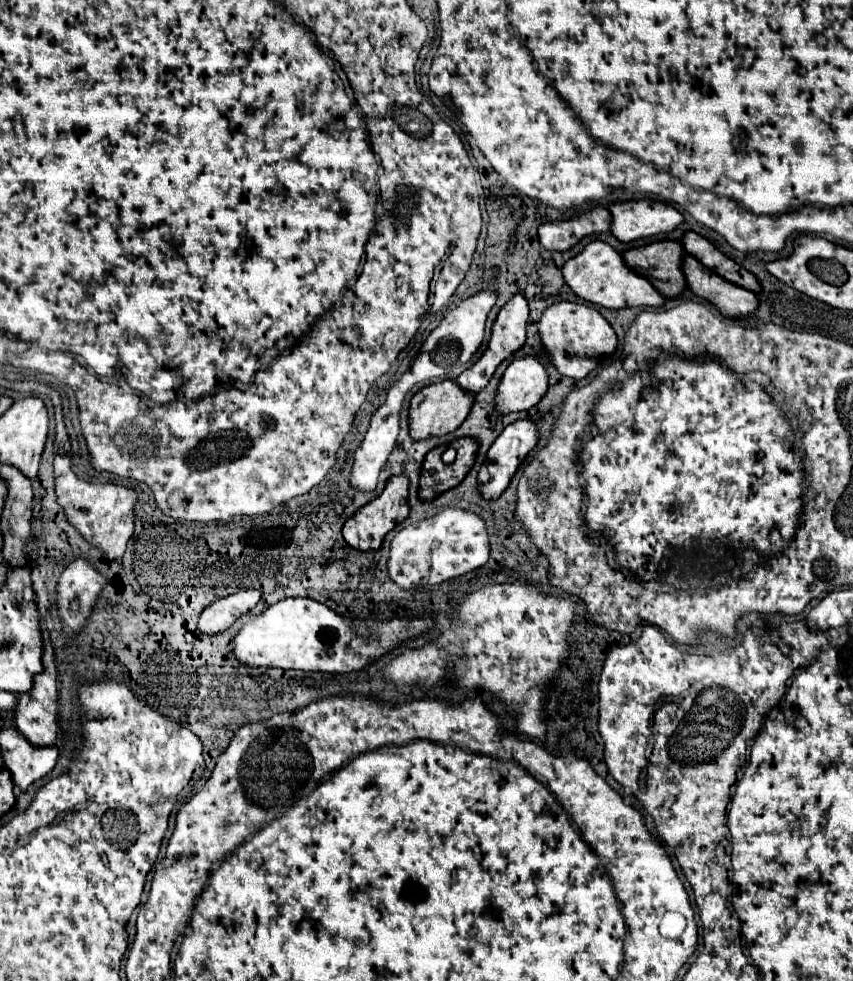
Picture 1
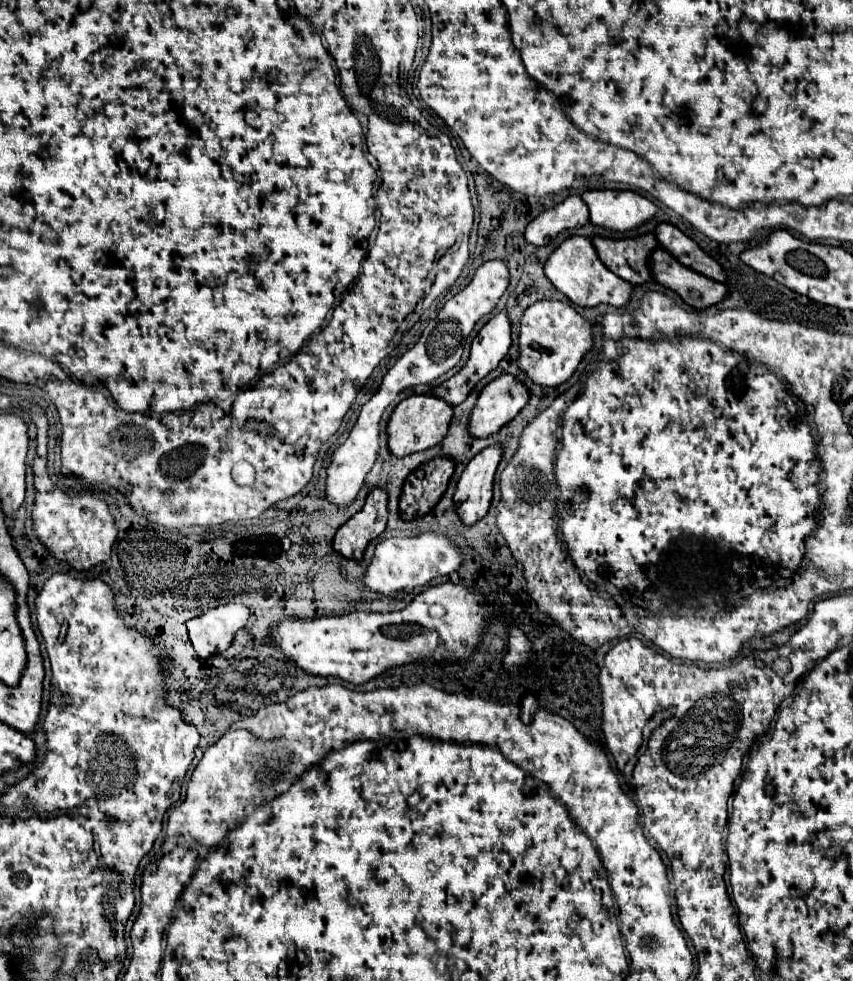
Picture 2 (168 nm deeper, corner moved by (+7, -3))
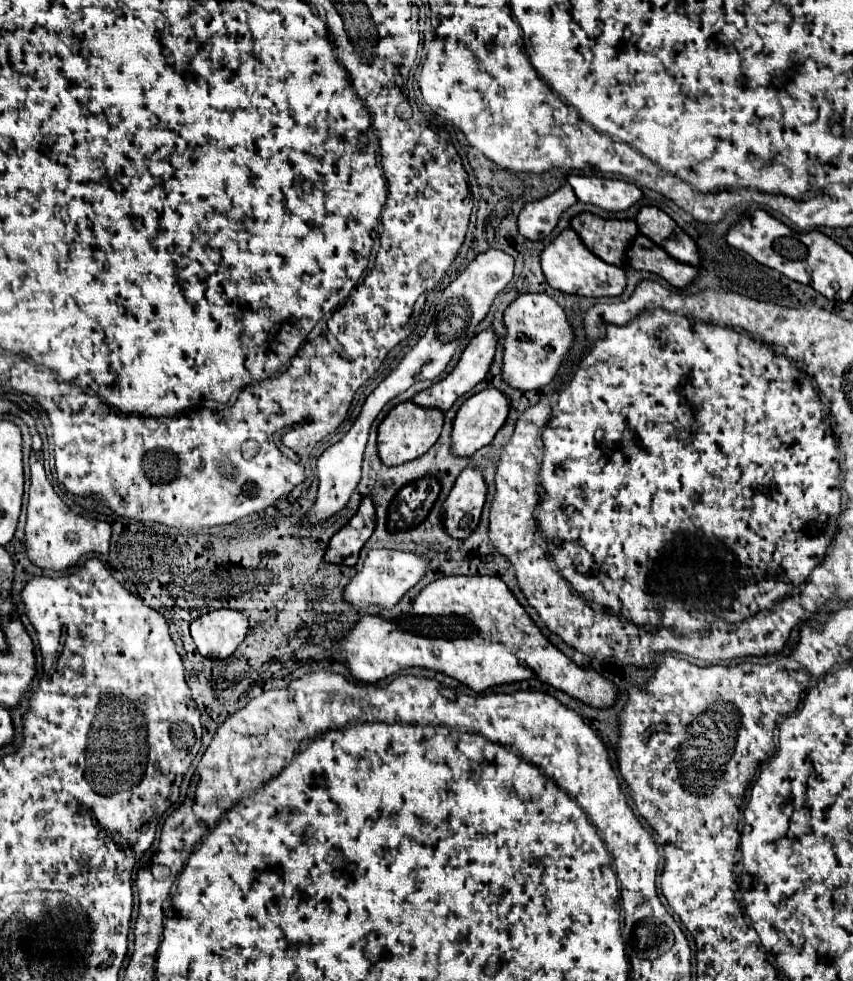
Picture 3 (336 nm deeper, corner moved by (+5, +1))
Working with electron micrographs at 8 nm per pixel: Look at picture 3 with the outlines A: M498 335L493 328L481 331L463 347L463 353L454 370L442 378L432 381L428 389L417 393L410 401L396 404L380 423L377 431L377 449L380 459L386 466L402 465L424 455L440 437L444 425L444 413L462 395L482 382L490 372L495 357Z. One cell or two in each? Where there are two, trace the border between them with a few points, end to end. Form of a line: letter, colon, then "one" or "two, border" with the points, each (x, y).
A: two, border (411, 401), (413, 400), (426, 407), (436, 407), (444, 411)

